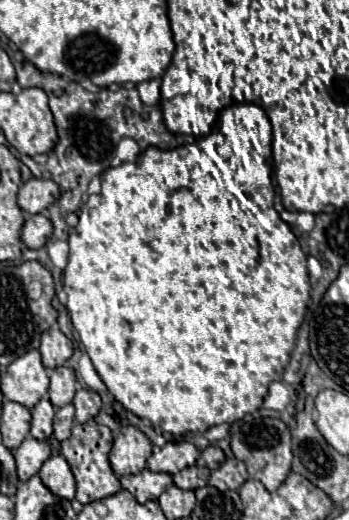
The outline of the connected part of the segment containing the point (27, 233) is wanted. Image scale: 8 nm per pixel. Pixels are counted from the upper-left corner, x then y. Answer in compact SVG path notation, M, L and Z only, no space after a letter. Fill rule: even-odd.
M32 215L28 217L28 221L22 227L22 241L30 247L30 249L40 249L44 247L50 237L52 237L52 221L46 215Z

